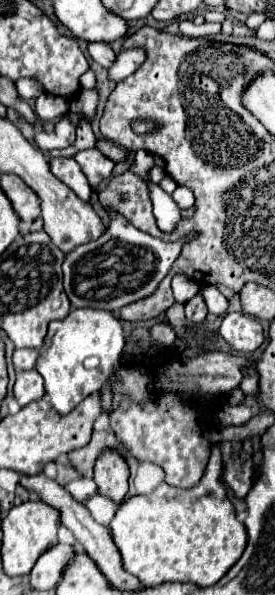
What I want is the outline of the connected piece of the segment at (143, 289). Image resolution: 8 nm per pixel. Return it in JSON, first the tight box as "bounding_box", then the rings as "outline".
{"bounding_box":[62,210,186,312],"outline":[[[108,210],[108,216],[110,224],[106,232],[94,242],[78,246],[66,256],[62,264],[64,290],[70,298],[72,308],[102,308],[116,312],[130,302],[150,296],[162,278],[170,272],[174,260],[182,250],[182,244],[186,242],[162,242],[146,232],[140,232],[114,210]]]}

